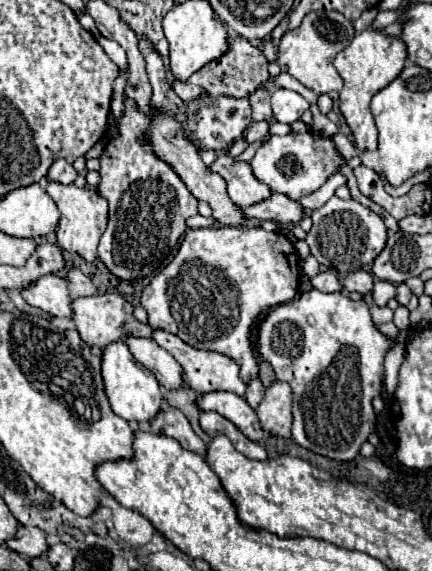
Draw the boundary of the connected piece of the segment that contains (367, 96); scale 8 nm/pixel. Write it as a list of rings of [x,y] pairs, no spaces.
[[[365,30],[361,34],[357,34],[351,44],[337,54],[335,58],[335,68],[339,70],[341,78],[343,78],[343,90],[339,94],[339,110],[347,122],[347,126],[353,132],[355,138],[355,146],[357,150],[377,150],[377,126],[373,122],[369,104],[371,98],[385,88],[389,82],[393,82],[407,60],[407,48],[399,38],[389,38],[379,30]]]

